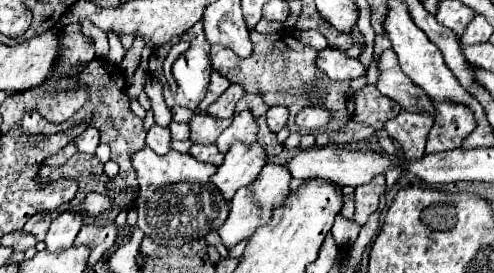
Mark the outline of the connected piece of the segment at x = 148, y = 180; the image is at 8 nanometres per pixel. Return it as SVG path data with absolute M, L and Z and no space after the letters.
M148 146L132 156L132 164L140 184L140 196L136 200L138 226L158 246L184 246L190 240L204 238L210 230L218 230L228 218L228 202L210 182L210 176L216 172L214 164L198 162L190 154L174 150L158 156Z

